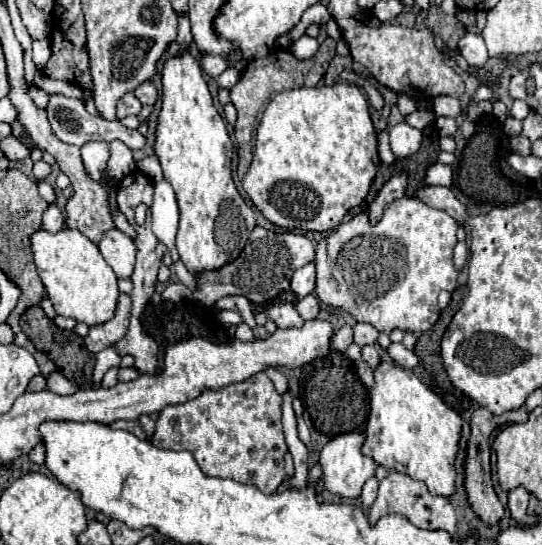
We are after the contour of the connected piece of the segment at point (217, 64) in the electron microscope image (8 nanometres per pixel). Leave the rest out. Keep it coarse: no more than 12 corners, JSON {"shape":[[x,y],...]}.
{"shape":[[201,53],[207,75],[219,77],[229,65],[245,67],[245,59]]}

